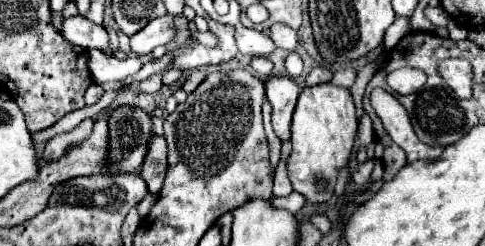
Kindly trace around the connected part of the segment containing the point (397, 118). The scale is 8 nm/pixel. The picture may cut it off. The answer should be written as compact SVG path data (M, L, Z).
M374 89L370 99L372 99L372 107L376 109L378 117L382 119L386 131L392 135L392 139L396 139L396 145L406 151L408 163L418 161L418 159L438 159L440 157L444 147L440 147L440 145L428 147L428 145L420 143L412 129L412 123L408 121L408 113L404 111L404 107L400 103L396 103L396 99L390 93L386 93L384 89Z

